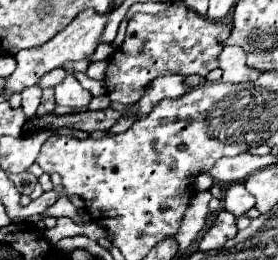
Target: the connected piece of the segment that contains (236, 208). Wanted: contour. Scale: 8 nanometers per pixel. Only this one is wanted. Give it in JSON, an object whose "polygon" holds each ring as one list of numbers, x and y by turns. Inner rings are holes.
{"polygon":[[234,182,224,194,224,208,232,212,236,218,242,216,246,210,250,210,254,204,256,204,254,196,244,188,242,182]]}

